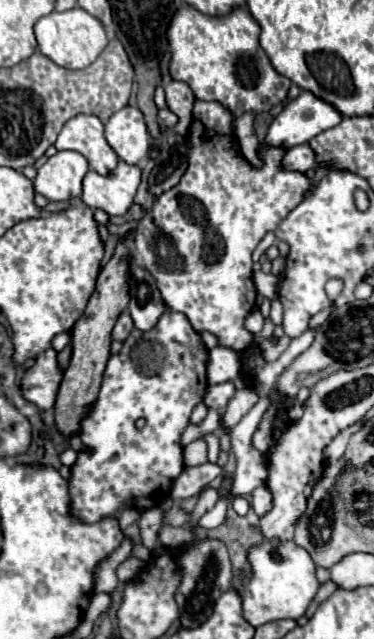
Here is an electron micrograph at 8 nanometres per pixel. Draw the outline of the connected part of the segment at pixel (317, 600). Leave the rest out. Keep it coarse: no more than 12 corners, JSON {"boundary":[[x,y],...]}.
{"boundary":[[334,582],[322,584],[306,610],[306,618],[312,618],[316,608],[338,586]]}

